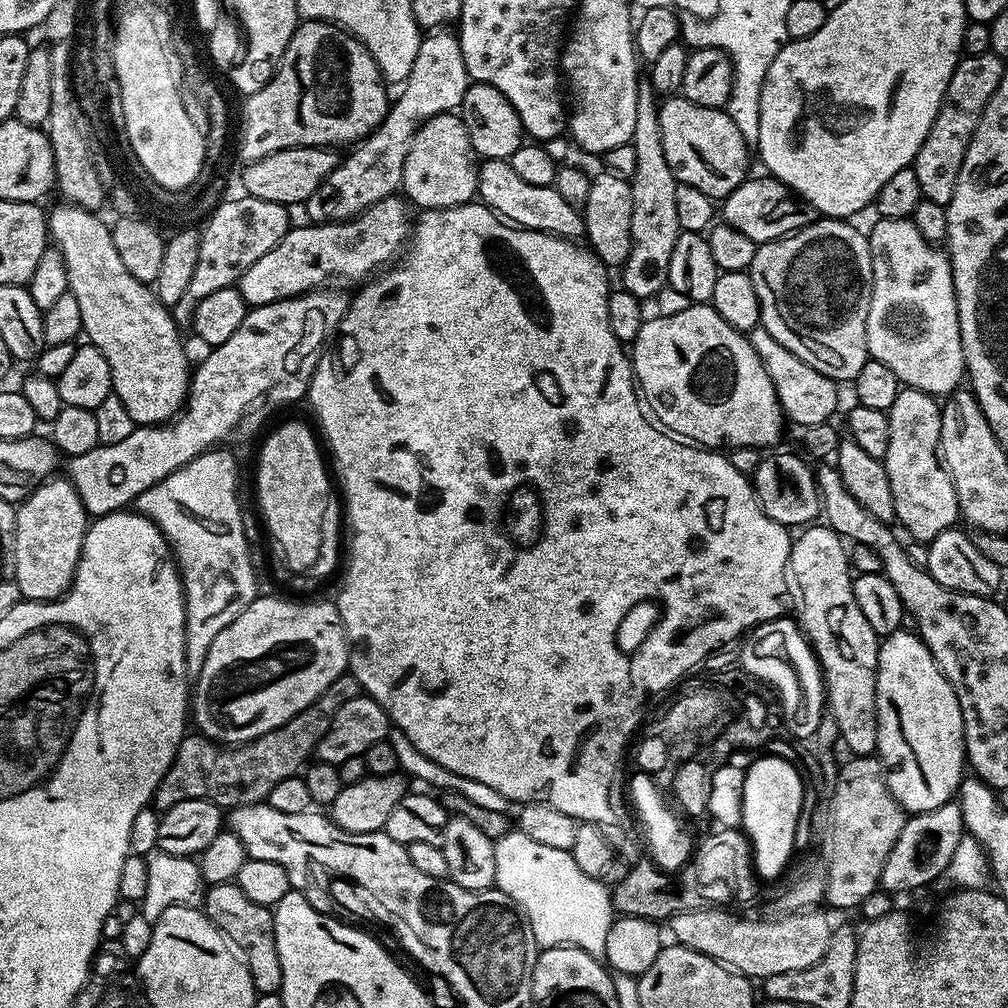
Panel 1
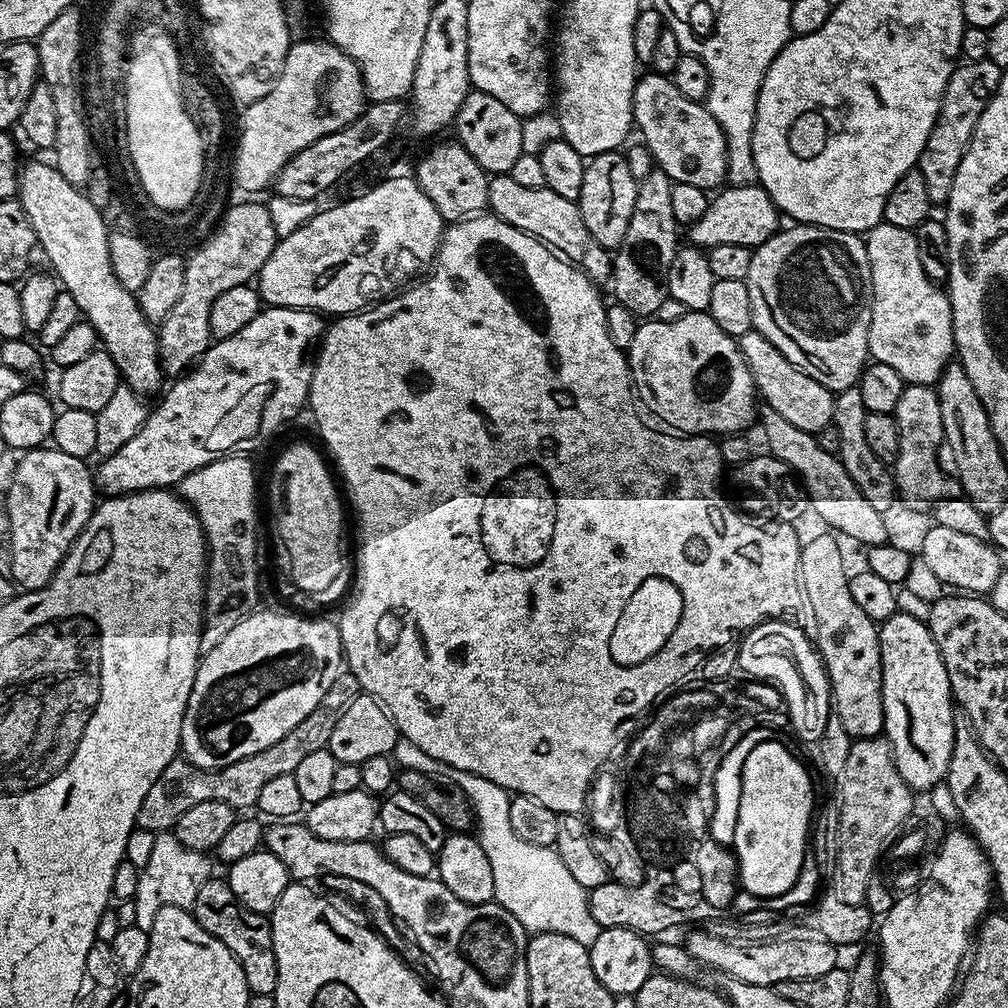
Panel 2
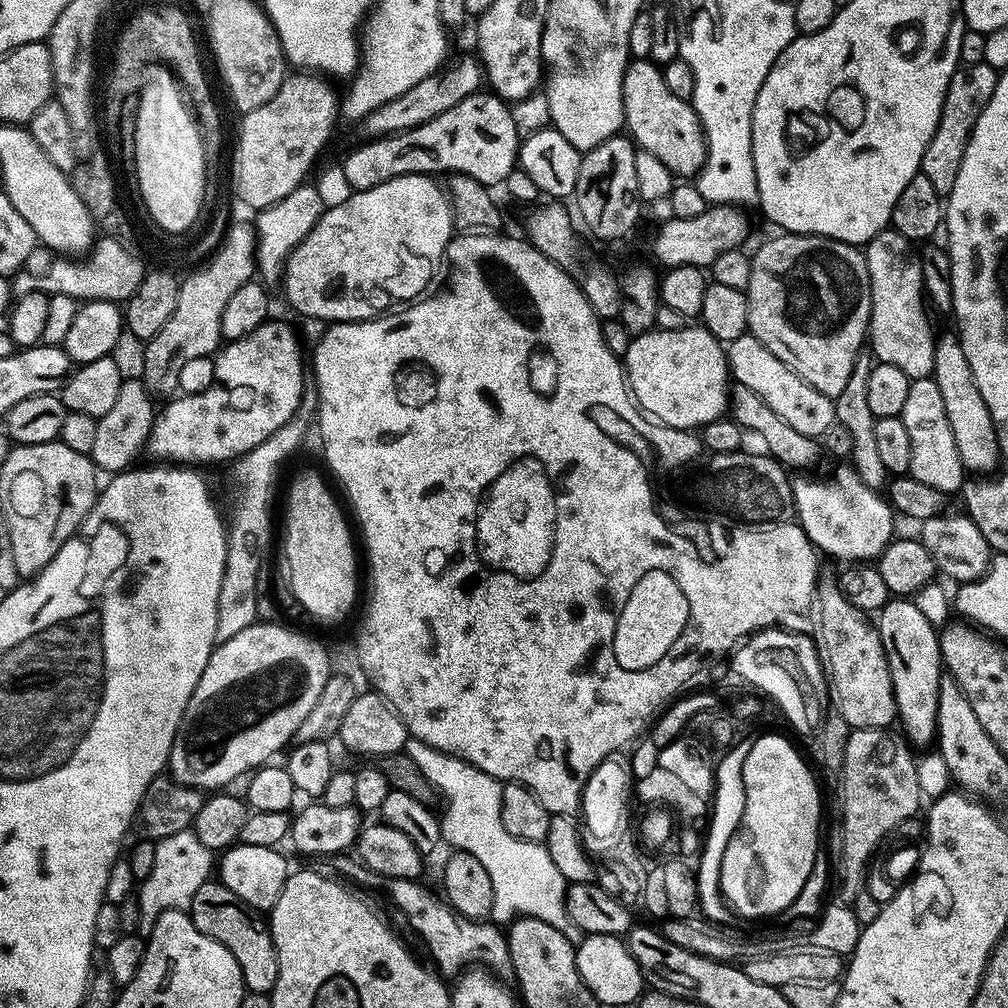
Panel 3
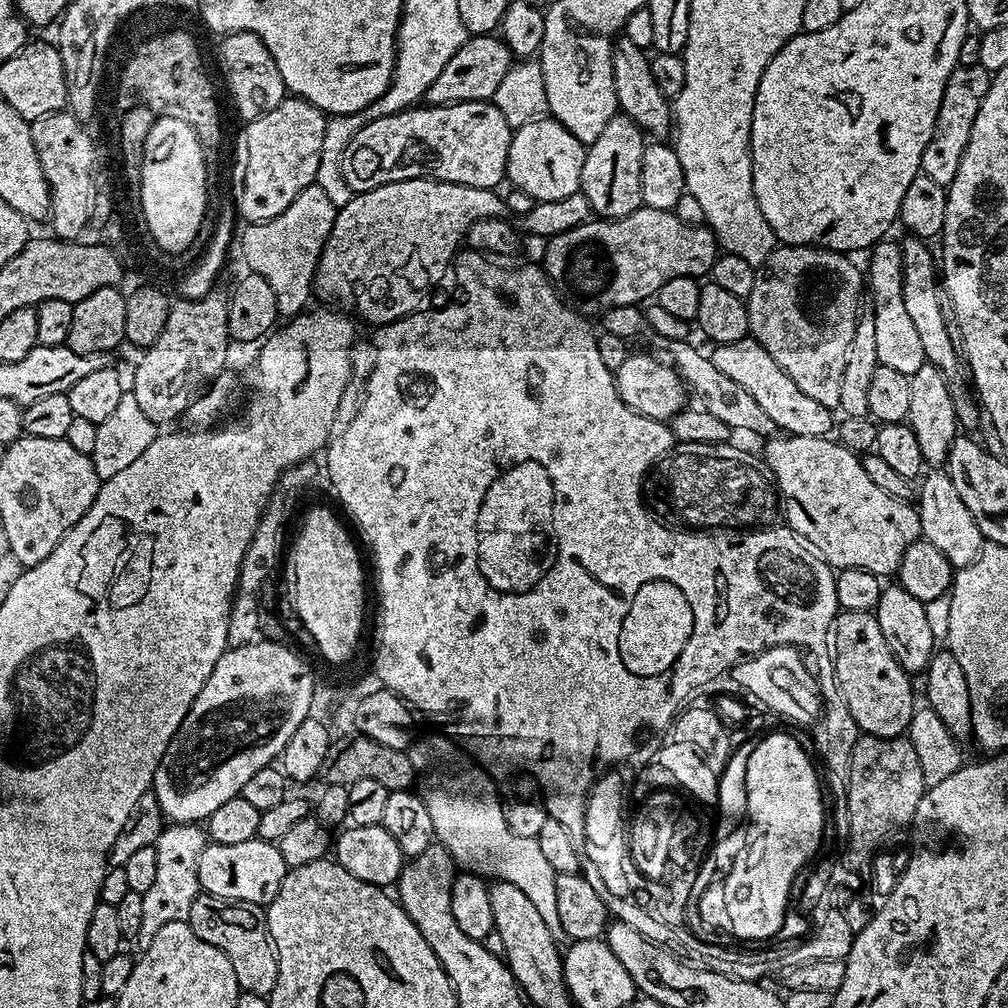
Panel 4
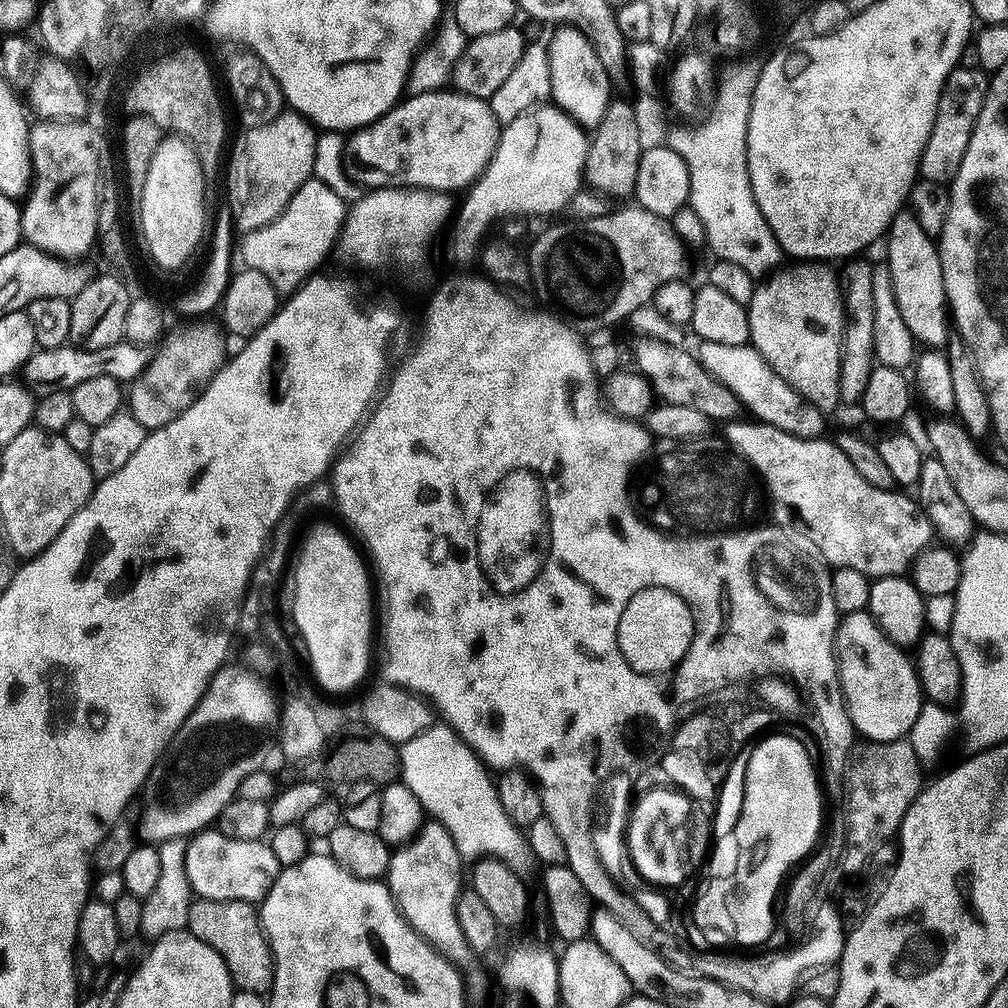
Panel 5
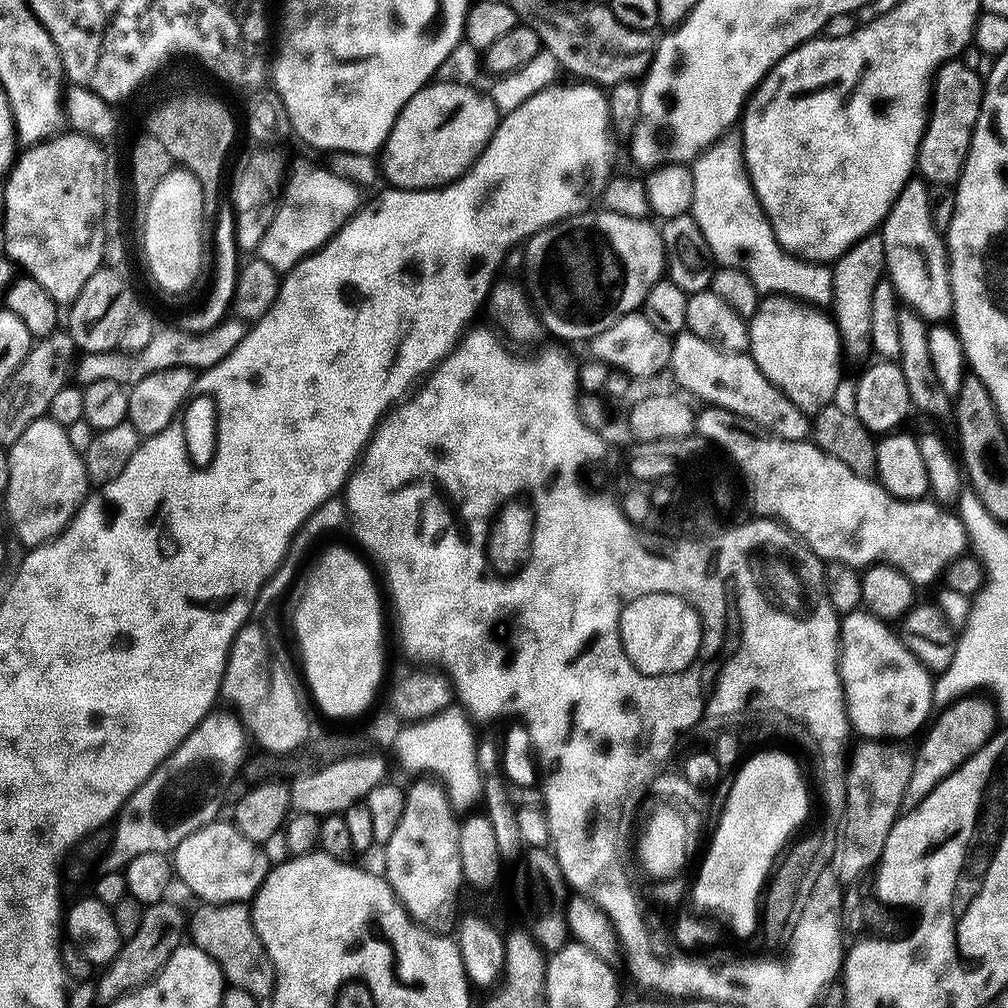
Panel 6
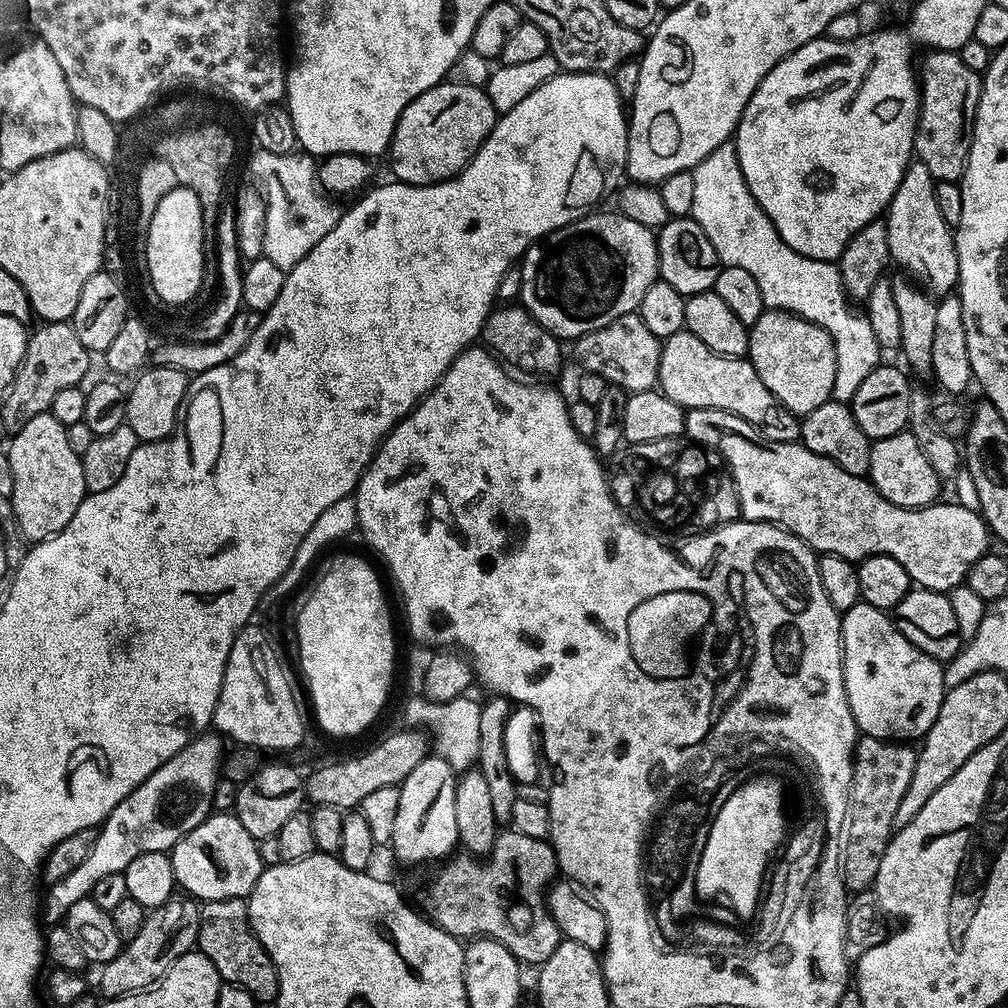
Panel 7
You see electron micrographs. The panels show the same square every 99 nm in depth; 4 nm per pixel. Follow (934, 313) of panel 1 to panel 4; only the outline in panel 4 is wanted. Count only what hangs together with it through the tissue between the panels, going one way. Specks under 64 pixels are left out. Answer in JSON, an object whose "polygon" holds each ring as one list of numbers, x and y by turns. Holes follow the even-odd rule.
{"polygon":[[885,238,880,241,879,244,872,245,870,249,870,255,872,257,868,260,868,272,866,268,866,284,870,289,870,296,872,292,872,301,870,301,870,307,874,314,874,331,876,337,876,344,878,345,878,362,880,366,890,366,890,370,898,370,898,374,906,374,908,377,914,375,917,370,926,363,924,359,924,351,922,350,922,342,918,338,918,330,914,326,914,321,910,318,910,313,906,310,906,302,902,302,902,254,900,253,900,244,897,241,892,241,892,238]]}

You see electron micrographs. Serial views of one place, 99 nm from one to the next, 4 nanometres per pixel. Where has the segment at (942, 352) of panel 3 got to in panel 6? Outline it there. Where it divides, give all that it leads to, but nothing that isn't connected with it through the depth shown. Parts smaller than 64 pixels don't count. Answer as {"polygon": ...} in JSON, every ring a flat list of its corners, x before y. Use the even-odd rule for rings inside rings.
{"polygon":[[913,178,898,194,894,206,882,225,884,249,886,250,887,279,891,280,897,297,925,322,944,322,952,316,952,283,948,277,948,253,946,240,932,221,930,188,923,179]]}

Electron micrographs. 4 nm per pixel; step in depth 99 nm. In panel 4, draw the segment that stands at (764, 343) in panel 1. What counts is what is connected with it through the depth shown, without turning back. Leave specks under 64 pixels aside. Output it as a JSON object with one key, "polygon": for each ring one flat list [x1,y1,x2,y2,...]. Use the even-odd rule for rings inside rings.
{"polygon":[[745,338,738,342,715,345,711,350,713,352,710,352,710,358,714,366,738,382,738,386,745,388,758,401,758,406,770,414,770,422,774,422,781,433,814,438,828,436,833,431,833,409,822,406,822,402,814,402,814,398,809,398,804,391,798,390,794,378,790,378,790,374,786,374,786,370,782,370,774,358,770,358,770,354,757,340]]}

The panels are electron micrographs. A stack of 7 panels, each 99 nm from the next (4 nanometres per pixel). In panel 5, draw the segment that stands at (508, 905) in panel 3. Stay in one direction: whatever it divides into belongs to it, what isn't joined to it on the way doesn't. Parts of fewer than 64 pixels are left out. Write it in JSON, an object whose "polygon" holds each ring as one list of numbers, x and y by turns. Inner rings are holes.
{"polygon":[[433,723,422,734,410,738,398,748,398,772,402,777,402,783,418,798,425,813,435,821,444,825,444,829,454,838,456,849,461,857,478,858,491,854,503,858,506,855,514,855,518,848,518,838,522,835,521,829,506,818,502,810,502,802,498,802,498,794,493,777,488,777,489,769,485,767,479,756,460,739,457,732,445,726,443,723]]}

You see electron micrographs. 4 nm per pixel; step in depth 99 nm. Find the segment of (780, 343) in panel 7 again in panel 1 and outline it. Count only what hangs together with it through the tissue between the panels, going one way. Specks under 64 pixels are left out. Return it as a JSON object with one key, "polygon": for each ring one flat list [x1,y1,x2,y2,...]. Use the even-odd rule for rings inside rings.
{"polygon":[[817,218,805,228,790,233,789,236,759,245,754,254,750,275,754,282,754,290,758,290,760,324,773,336,774,342,782,342,782,346,786,346,790,354,798,354,798,358,802,358,806,366,814,366,814,370,818,370,818,374,826,374,826,378,837,382,855,381,858,370,862,370,862,366,866,366,866,362,870,359,866,342,866,318,870,314,870,298,872,297,872,251,868,245,867,235,863,231,860,233,847,219]]}

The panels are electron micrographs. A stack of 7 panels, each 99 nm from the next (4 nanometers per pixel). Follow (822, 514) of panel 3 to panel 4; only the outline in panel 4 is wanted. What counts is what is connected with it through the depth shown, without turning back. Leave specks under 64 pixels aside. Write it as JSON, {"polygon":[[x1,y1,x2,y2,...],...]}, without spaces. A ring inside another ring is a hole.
{"polygon":[[780,434,765,444,768,445,762,451,762,459,776,479,776,491,782,501,782,516,788,519,785,520,787,527,807,541,833,570,857,568,870,570,881,578,891,577,900,565,906,546,921,539,919,511,913,505,911,508,908,500,894,498,874,486,866,475,863,459,848,448,843,448,835,439]]}

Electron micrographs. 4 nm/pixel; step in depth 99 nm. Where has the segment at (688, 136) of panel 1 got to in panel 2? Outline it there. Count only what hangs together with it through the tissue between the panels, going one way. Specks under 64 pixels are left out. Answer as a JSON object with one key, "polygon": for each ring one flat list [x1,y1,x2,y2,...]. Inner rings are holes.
{"polygon":[[649,71,647,75,641,75,634,86,632,119,635,131,640,131,639,139,650,150,655,167,675,183,686,182,689,186,698,186,705,190,719,189,728,174,728,151,722,126,714,122,714,114,710,114,710,110,701,101,686,98,667,75,653,71]]}

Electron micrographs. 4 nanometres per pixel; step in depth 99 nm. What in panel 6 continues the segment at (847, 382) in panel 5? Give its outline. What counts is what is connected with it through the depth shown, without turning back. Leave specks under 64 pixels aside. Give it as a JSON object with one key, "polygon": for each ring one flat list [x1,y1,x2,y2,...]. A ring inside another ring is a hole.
{"polygon":[[883,235,864,236,850,250,846,250,831,265,832,300,830,315,840,332,840,343,845,357,852,360,867,361,872,352,872,335,870,334,870,314,874,310,874,286,885,279,886,250]]}

